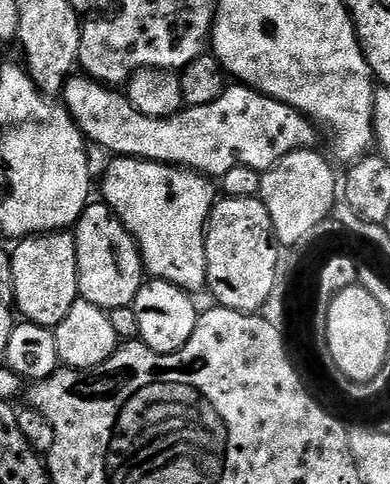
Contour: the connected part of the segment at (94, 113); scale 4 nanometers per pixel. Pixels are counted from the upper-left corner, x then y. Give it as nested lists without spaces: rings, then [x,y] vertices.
[[[72,76],[60,95],[66,110],[74,117],[74,123],[82,130],[87,143],[100,145],[107,155],[120,158],[143,158],[149,162],[163,162],[169,166],[183,166],[185,170],[195,170],[214,180],[221,180],[224,172],[237,166],[247,166],[259,172],[272,169],[279,160],[288,156],[288,152],[309,150],[317,147],[320,130],[305,114],[284,104],[280,100],[270,98],[250,86],[241,84],[227,85],[212,104],[186,106],[171,118],[153,118],[136,112],[129,97],[117,89],[103,86],[95,78]]]

